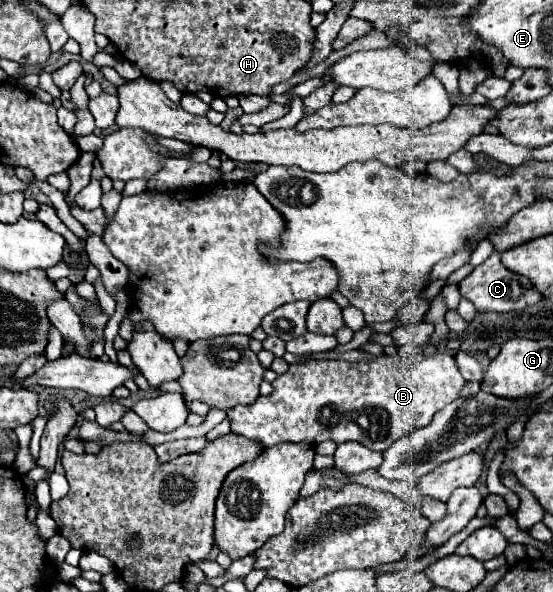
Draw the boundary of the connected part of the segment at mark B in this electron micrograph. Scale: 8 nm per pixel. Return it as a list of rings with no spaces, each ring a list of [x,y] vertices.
[[[404,344],[394,356],[380,354],[378,360],[370,362],[308,360],[304,364],[290,364],[288,372],[272,382],[274,392],[270,396],[260,396],[250,406],[230,408],[228,418],[232,420],[232,432],[250,436],[252,440],[258,440],[264,448],[276,446],[280,442],[320,444],[322,440],[334,440],[336,444],[340,444],[354,440],[364,444],[366,448],[382,452],[390,448],[390,444],[394,444],[398,438],[430,424],[432,416],[440,408],[458,398],[464,384],[466,380],[462,378],[454,356],[450,356],[444,348],[428,356],[418,344]]]

